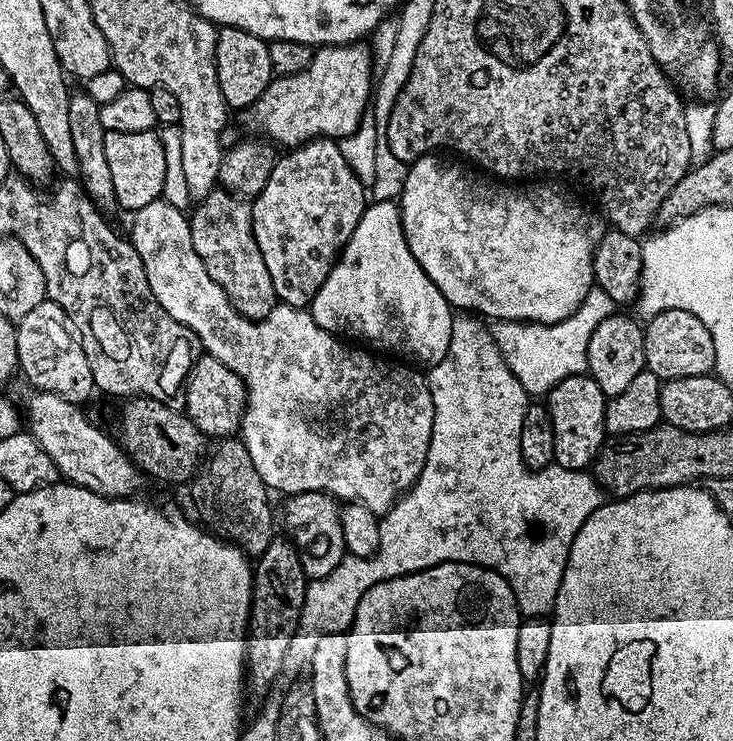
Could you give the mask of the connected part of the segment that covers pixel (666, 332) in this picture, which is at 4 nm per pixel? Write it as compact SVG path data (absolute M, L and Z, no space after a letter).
M662 310L643 325L644 366L660 381L707 376L716 367L714 338L694 314L686 310Z

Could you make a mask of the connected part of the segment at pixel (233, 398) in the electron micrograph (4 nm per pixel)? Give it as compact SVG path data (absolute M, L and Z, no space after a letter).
M207 354L195 357L182 396L185 401L188 399L186 414L205 437L232 438L239 433L244 410L248 407L248 387L234 370L230 370L230 366L218 362L218 358Z

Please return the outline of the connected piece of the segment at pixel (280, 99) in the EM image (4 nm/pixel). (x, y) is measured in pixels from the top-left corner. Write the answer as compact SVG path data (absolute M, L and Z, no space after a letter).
M363 43L317 47L306 70L289 76L276 76L266 90L262 90L260 97L243 109L244 124L252 131L249 133L267 138L284 150L297 148L308 140L350 136L358 130L369 111L374 87L372 72L373 54Z

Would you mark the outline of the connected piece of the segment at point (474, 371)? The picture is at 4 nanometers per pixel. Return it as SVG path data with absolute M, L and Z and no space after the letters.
M460 314L453 319L450 346L446 350L446 358L442 358L442 362L431 365L426 379L434 402L434 430L430 434L430 450L426 450L426 462L422 466L422 472L418 474L418 478L412 483L412 487L393 504L392 509L379 517L378 550L373 556L345 555L344 561L338 566L334 566L334 570L330 570L330 574L326 574L326 578L313 580L309 583L306 590L306 602L302 606L300 625L294 634L294 638L290 638L290 647L286 649L286 658L282 662L282 676L285 681L299 681L303 677L300 675L303 672L305 675L311 669L314 646L318 646L318 638L335 632L347 633L351 629L352 619L356 617L358 610L358 602L362 598L362 594L366 594L366 590L370 590L375 584L393 580L396 576L404 576L407 572L420 572L423 568L433 568L436 564L447 564L449 562L453 564L479 564L482 568L490 568L510 586L521 617L547 617L556 607L558 590L562 586L562 574L566 570L570 546L574 546L574 534L578 534L578 530L582 530L582 522L586 522L586 518L590 518L590 514L594 514L594 510L598 510L601 504L605 503L605 493L596 483L595 475L589 474L587 471L575 472L569 468L563 468L561 464L555 462L549 464L547 468L535 470L524 466L524 459L520 450L522 414L526 414L530 397L528 391L522 386L522 382L518 382L518 378L514 378L510 366L506 366L506 362L494 342L492 333L486 327L483 319L472 314Z

